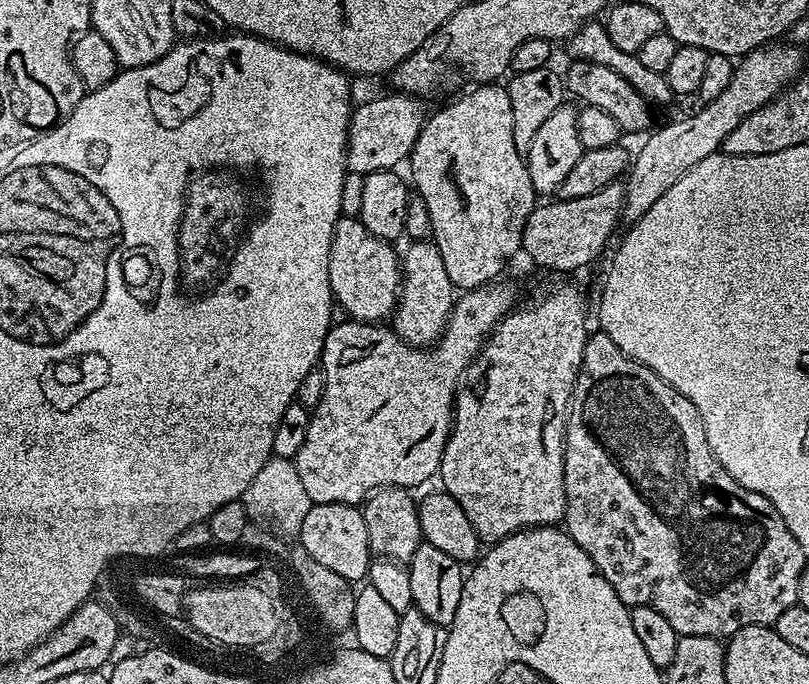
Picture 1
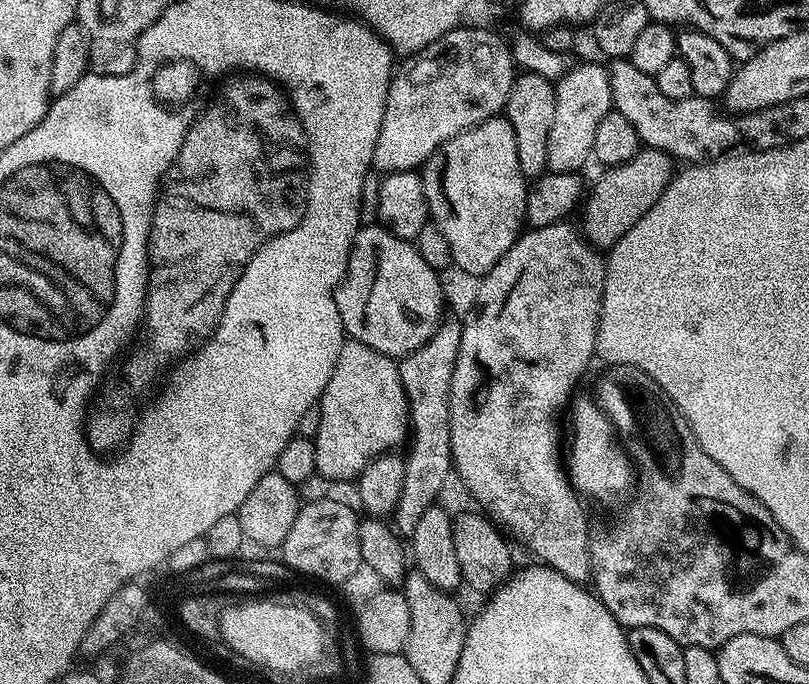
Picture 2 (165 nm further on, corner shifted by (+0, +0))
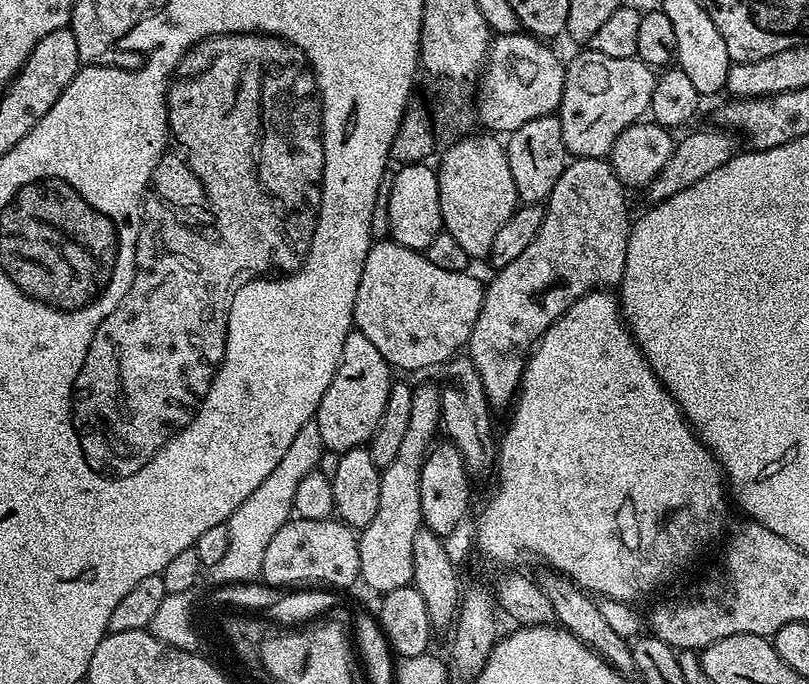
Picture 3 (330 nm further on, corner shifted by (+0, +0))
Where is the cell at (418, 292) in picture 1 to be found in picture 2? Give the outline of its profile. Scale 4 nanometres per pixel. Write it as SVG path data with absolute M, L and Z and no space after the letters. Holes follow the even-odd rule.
M441 323L436 333L416 352L399 361L400 381L408 399L408 419L410 421L410 444L412 453L407 453L404 465L406 478L402 482L402 494L394 513L394 527L401 537L410 538L414 526L422 519L422 514L437 503L444 483L454 472L452 443L450 442L450 394L454 366L460 349L462 327L459 323Z

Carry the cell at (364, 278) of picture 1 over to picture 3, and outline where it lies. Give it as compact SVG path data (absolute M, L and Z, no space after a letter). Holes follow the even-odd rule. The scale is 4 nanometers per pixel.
M393 240L377 241L363 264L352 311L353 325L374 343L391 367L409 372L436 368L467 345L485 291L485 285L466 272L439 269L425 253Z

